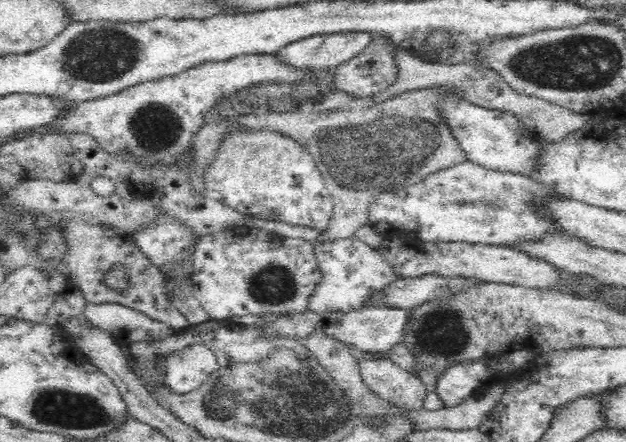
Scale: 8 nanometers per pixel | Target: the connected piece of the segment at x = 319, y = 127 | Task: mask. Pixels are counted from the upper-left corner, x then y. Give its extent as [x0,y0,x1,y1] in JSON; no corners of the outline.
[195,86,467,241]

